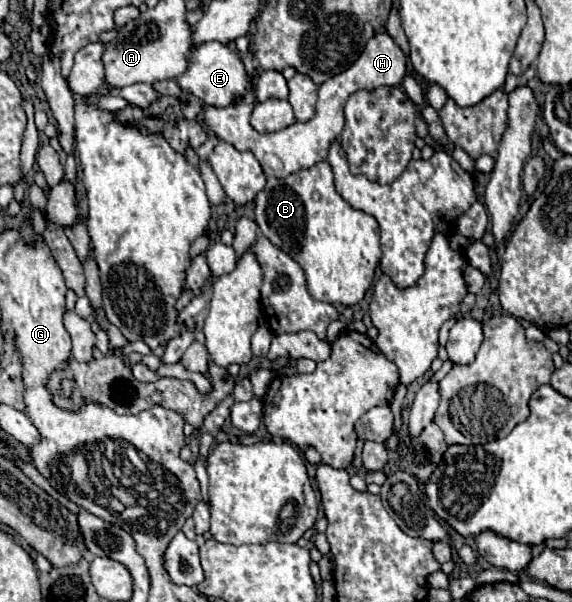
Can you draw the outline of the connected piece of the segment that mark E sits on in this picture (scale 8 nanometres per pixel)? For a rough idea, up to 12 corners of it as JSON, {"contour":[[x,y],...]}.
{"contour":[[199,45],[173,81],[211,107],[231,105],[247,73],[227,45]]}

